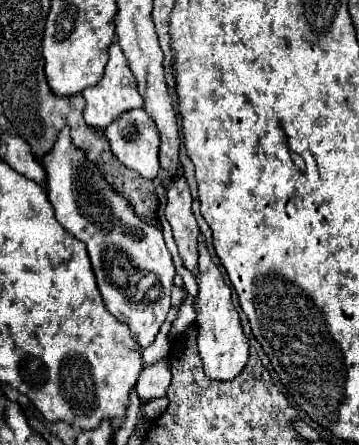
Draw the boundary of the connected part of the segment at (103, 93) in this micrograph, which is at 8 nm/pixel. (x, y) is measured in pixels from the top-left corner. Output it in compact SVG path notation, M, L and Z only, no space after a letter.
M118 43L110 45L108 49L108 63L106 63L106 71L104 71L104 77L94 85L94 87L88 87L82 91L84 99L86 99L86 107L84 107L84 121L88 125L98 125L98 127L106 127L110 121L114 121L120 113L124 111L130 111L130 109L136 109L136 107L142 107L142 97L138 95L136 91L136 79L128 67L128 61L120 49Z

